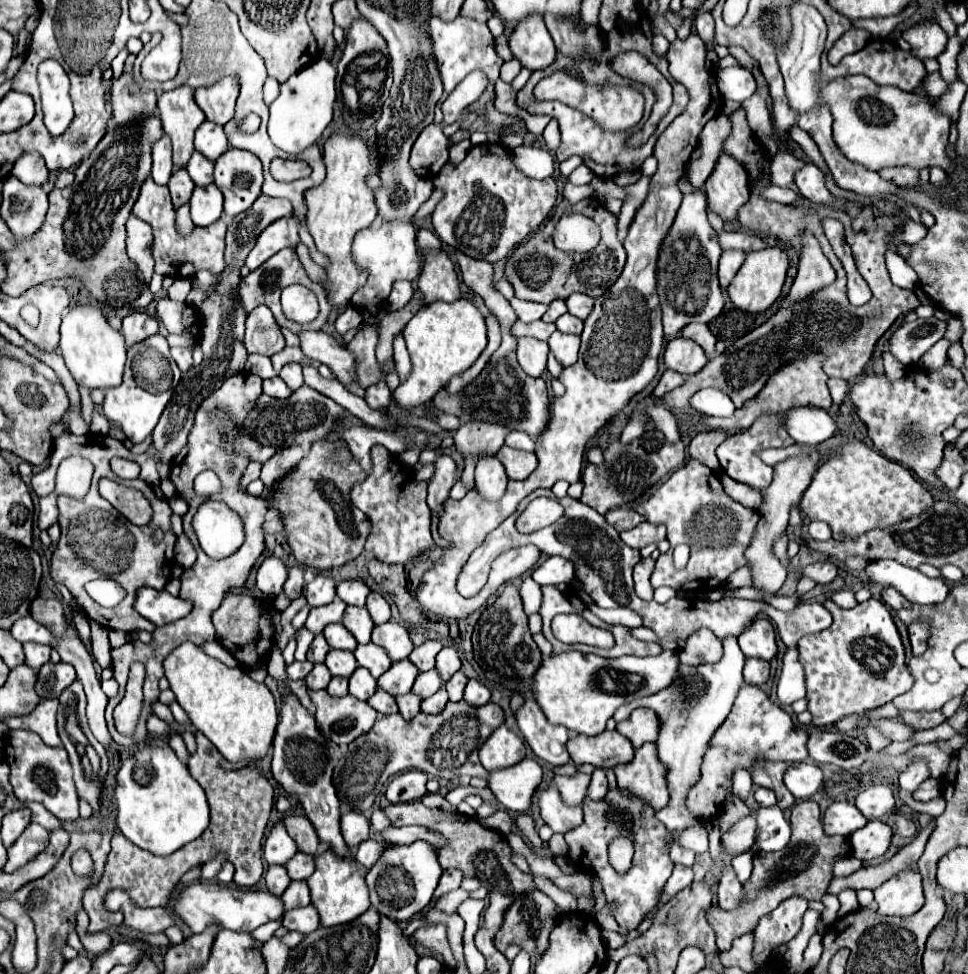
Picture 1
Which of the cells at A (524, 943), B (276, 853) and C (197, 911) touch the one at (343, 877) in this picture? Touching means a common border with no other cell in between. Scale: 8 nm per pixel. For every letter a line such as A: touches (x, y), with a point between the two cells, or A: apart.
A: apart
B: apart
C: apart

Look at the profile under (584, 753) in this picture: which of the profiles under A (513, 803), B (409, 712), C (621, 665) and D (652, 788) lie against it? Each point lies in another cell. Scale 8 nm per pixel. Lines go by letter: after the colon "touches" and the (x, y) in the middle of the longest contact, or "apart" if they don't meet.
A: apart
B: apart
C: touches (589, 735)
D: touches (626, 762)

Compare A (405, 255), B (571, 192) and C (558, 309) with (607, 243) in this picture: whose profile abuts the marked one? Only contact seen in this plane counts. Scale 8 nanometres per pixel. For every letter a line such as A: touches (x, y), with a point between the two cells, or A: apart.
A: apart
B: touches (579, 201)
C: touches (556, 300)

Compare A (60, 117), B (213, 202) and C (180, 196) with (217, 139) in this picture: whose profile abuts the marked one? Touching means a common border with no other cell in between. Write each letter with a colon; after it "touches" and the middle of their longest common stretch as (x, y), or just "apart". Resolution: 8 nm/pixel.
A: apart
B: apart
C: apart

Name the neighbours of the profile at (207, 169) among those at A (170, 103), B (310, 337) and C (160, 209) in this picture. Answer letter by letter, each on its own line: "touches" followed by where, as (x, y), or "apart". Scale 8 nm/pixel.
A: touches (190, 158)
B: apart
C: apart

